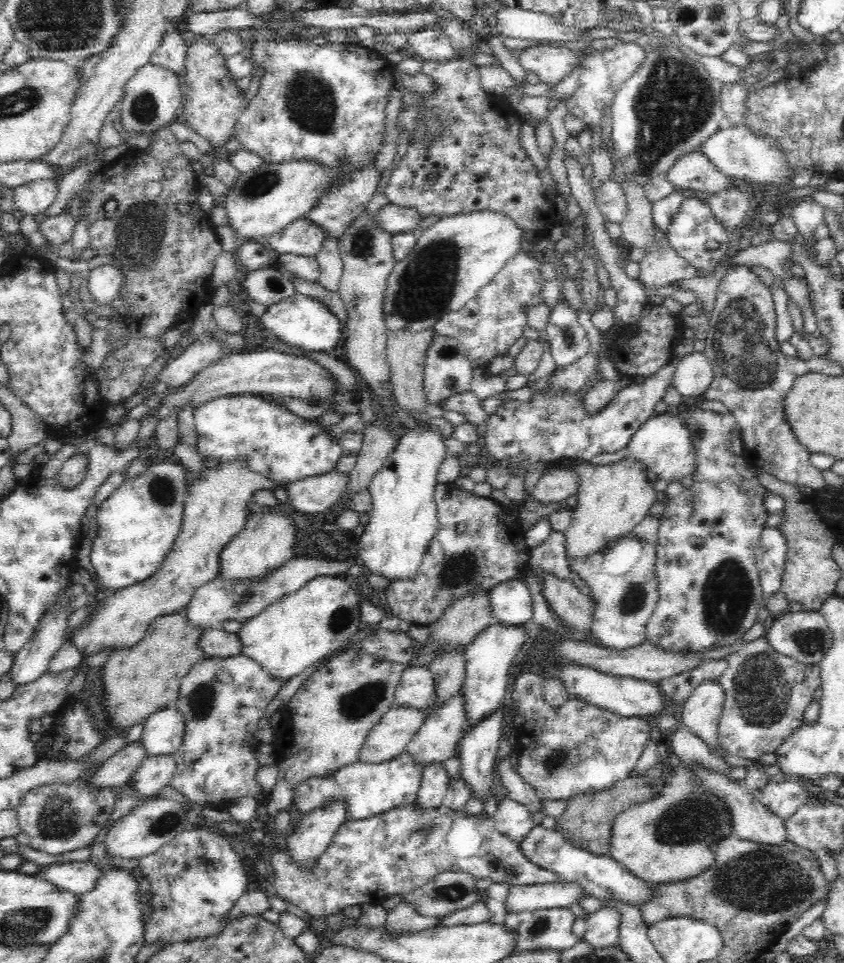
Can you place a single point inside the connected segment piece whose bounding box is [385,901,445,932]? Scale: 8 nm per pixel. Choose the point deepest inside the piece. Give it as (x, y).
(405, 917)

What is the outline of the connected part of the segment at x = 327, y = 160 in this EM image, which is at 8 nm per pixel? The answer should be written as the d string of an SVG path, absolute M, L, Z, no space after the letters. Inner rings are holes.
M253 29L253 66L264 69L259 90L236 120L234 138L244 151L254 152L266 163L310 159L320 161L330 167L352 167L354 174L348 182L332 188L322 196L320 204L312 208L306 218L314 221L336 238L340 238L350 221L367 208L372 195L377 192L380 173L376 169L376 155L384 139L384 110L390 90L397 87L395 64L388 61L380 48L364 48L359 43L348 41L316 45L298 38L279 42L274 41L266 30Z

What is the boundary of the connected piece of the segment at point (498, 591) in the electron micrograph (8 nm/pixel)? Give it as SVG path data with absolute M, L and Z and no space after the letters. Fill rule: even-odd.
M520 578L507 580L489 590L492 613L500 624L522 625L533 613L532 597Z

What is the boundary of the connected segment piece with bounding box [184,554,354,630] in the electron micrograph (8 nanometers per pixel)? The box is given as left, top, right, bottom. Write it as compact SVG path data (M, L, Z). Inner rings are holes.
M352 554L347 561L338 561L336 558L318 560L293 556L290 560L253 579L246 579L246 577L232 579L232 577L218 576L206 581L206 584L195 590L194 596L184 608L184 613L192 625L205 630L220 629L221 624L225 621L236 620L240 623L246 623L248 620L254 619L254 616L258 616L260 612L266 611L270 604L278 602L284 596L294 594L314 577L338 577L342 572L347 572L352 565L354 565Z

